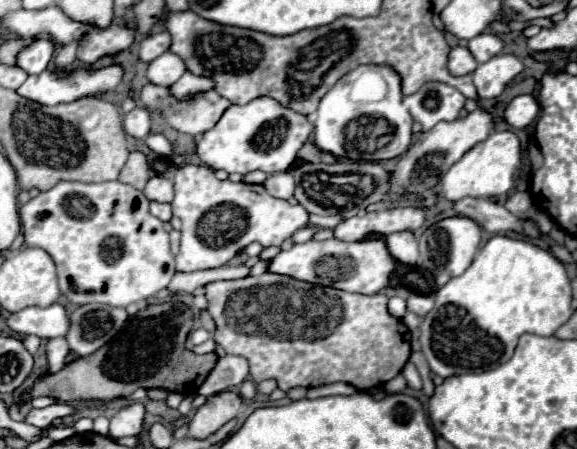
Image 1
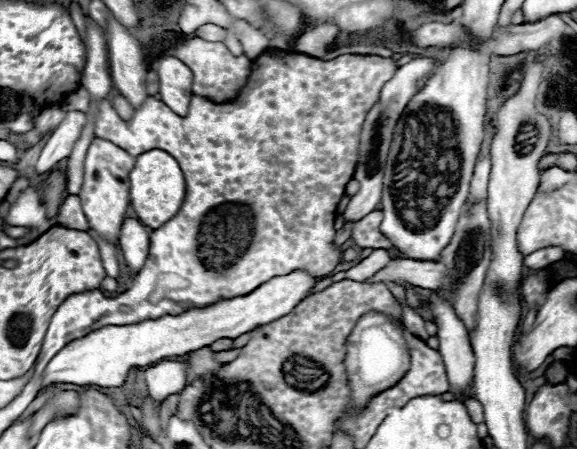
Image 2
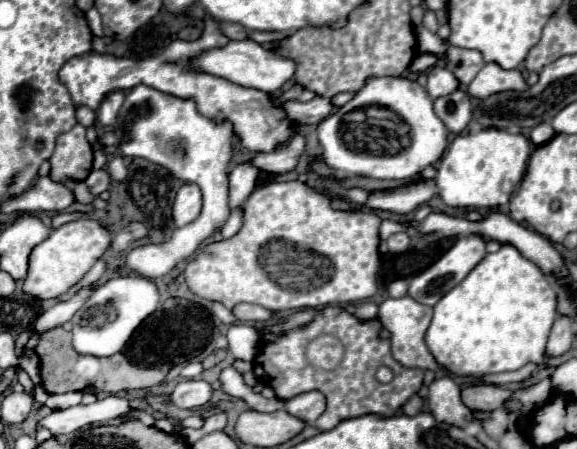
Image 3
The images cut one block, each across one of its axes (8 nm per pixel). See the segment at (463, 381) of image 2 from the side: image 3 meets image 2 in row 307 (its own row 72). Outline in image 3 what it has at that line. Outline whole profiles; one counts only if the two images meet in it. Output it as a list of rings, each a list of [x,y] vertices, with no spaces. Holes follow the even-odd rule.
[[[434,66],[428,72],[428,82],[426,82],[426,92],[430,98],[440,98],[446,94],[452,94],[458,88],[458,80],[454,78],[454,74],[446,68],[438,68]]]

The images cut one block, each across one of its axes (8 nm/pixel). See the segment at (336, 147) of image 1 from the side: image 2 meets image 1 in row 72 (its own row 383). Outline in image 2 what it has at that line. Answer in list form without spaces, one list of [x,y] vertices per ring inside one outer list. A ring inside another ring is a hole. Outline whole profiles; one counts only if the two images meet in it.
[[[366,312],[360,316],[356,322],[354,330],[346,338],[346,378],[350,386],[350,412],[356,416],[360,414],[366,404],[380,392],[392,388],[402,380],[402,376],[410,368],[410,352],[408,344],[404,338],[404,330],[400,328],[398,322],[392,322],[386,314],[382,312]]]

